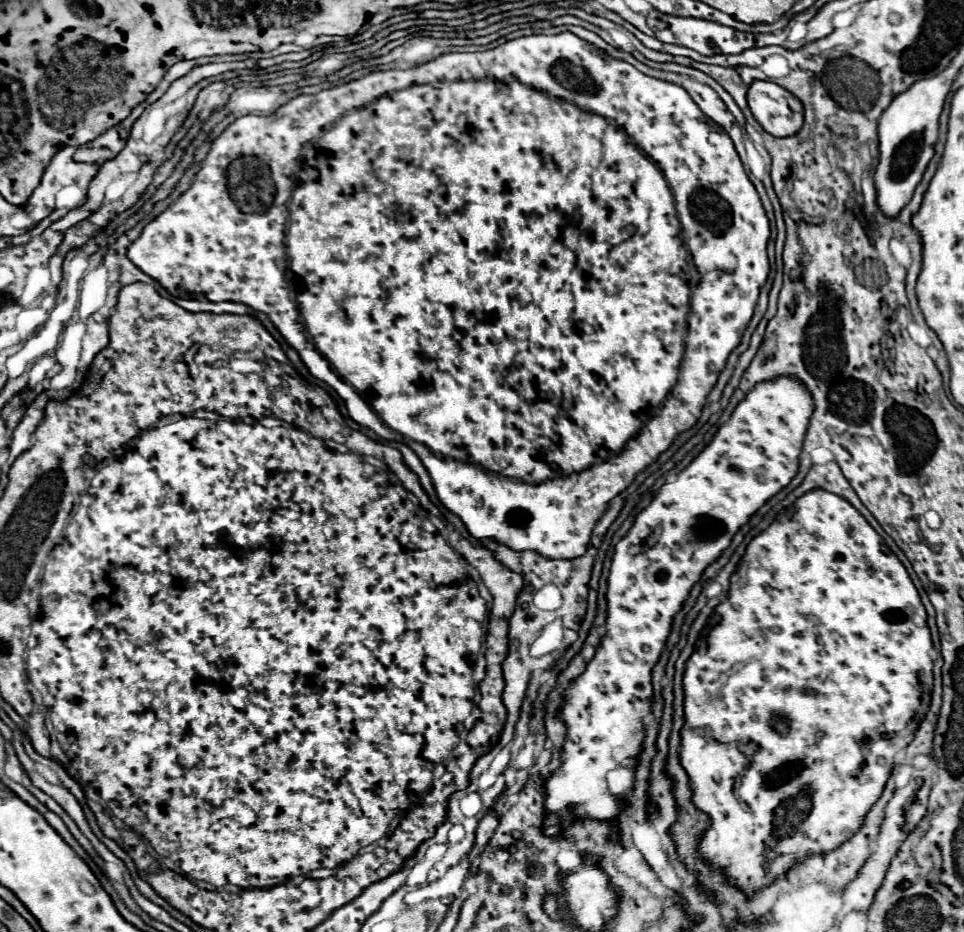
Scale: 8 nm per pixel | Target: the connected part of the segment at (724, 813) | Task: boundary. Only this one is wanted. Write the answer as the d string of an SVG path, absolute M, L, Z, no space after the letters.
M827 490L803 494L791 508L781 512L767 530L749 542L745 556L731 576L729 596L715 608L715 614L721 620L707 634L705 654L691 656L685 664L683 712L687 722L681 728L679 762L689 776L695 808L711 818L709 828L699 840L701 860L711 868L719 868L725 874L727 884L749 898L785 876L799 860L837 850L863 826L867 812L879 800L885 782L891 776L895 754L913 740L919 722L927 714L934 682L931 672L933 643L927 626L927 612L901 560L897 560L883 544L881 536L847 500Z

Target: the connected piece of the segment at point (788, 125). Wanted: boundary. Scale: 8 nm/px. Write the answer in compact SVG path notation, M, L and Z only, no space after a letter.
M755 80L747 92L749 108L765 132L785 138L803 126L803 104L775 82Z

